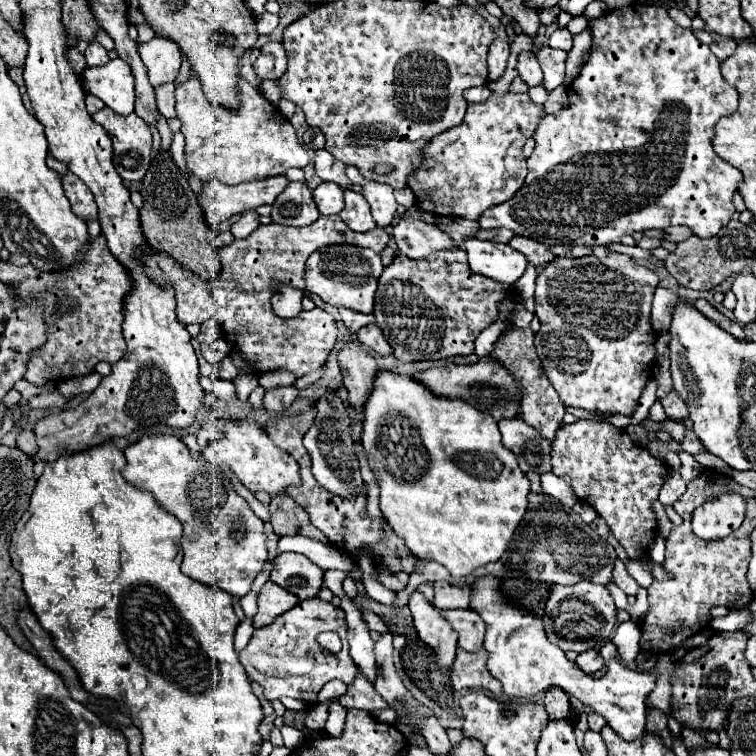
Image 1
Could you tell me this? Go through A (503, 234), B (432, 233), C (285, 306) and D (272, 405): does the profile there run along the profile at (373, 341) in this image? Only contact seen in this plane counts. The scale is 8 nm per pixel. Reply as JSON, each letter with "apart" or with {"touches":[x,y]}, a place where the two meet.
{"A":"apart","B":"apart","C":"apart","D":"apart"}

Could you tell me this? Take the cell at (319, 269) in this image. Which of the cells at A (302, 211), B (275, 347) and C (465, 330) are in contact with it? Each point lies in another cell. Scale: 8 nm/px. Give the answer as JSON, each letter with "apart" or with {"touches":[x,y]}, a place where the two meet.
{"A":"apart","B":{"touches":[334,245]},"C":{"touches":[376,289]}}

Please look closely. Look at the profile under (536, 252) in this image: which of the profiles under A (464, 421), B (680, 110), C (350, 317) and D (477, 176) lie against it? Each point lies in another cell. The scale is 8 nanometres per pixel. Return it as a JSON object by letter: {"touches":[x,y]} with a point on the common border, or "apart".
{"A":"apart","B":{"touches":[533,239]},"C":"apart","D":"apart"}

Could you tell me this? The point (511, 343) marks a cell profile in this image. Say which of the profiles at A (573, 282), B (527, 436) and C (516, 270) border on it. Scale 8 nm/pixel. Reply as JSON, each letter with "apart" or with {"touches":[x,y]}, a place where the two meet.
{"A":{"touches":[545,374]},"B":{"touches":[535,429]},"C":"apart"}

